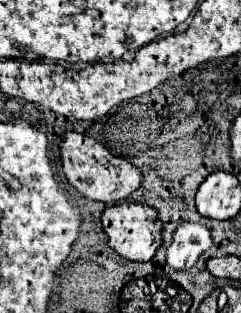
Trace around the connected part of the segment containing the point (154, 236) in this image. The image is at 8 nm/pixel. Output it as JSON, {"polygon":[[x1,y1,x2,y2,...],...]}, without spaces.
{"polygon":[[113,204,103,212,103,228,109,236,109,246,121,254,127,260,135,260,135,262,149,262,155,252,159,250,159,246,163,244,163,236,161,236,161,222,157,218,157,210,153,210,151,206,145,204]]}

